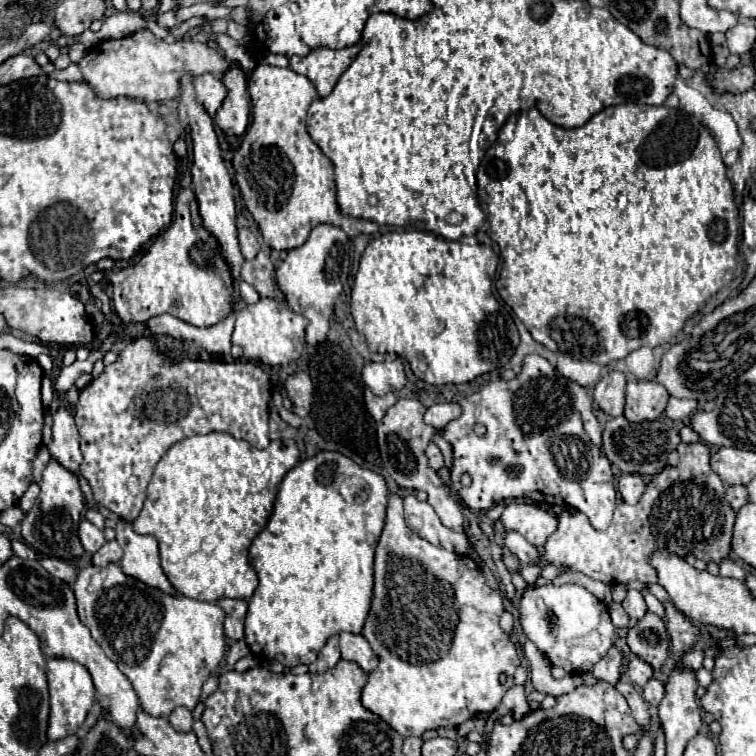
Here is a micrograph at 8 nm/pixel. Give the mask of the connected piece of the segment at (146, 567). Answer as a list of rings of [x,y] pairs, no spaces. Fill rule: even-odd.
[[[120,521],[116,525],[116,541],[124,549],[120,567],[126,575],[140,579],[150,587],[162,589],[164,593],[174,593],[174,587],[170,585],[160,567],[158,541],[154,537],[138,535],[130,523]]]

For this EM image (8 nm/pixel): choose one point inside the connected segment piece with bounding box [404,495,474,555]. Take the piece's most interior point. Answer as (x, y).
(421, 518)

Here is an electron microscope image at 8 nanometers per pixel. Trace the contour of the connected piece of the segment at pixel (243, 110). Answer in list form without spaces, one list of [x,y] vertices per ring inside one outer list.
[[[238,63],[230,65],[228,71],[222,73],[222,83],[226,85],[228,95],[214,121],[226,135],[242,135],[250,121],[250,95],[242,67]]]

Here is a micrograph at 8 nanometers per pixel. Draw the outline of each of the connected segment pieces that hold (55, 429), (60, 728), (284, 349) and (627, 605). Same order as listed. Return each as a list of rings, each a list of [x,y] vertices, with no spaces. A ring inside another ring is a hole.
[[[58,407],[52,413],[52,433],[54,437],[48,445],[50,455],[72,473],[78,473],[78,467],[82,463],[82,453],[78,447],[80,435],[68,407]]]
[[[52,657],[46,663],[46,677],[48,677],[48,689],[50,689],[50,725],[48,725],[48,739],[56,741],[58,737],[68,737],[82,725],[86,719],[86,713],[90,705],[96,699],[96,689],[92,683],[92,677],[84,665],[72,659]]]
[[[264,297],[258,303],[246,305],[238,311],[236,327],[234,327],[234,333],[232,333],[232,343],[244,347],[246,359],[256,359],[264,365],[280,367],[280,365],[292,363],[300,357],[302,347],[304,347],[306,325],[308,325],[306,317],[288,309],[288,305],[284,305],[282,301]]]
[[[630,589],[628,591],[626,599],[622,601],[622,607],[626,609],[626,613],[630,615],[630,619],[634,619],[634,621],[642,619],[644,613],[646,613],[646,603],[644,603],[640,591],[636,591],[636,589]]]

